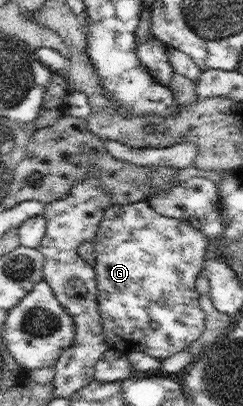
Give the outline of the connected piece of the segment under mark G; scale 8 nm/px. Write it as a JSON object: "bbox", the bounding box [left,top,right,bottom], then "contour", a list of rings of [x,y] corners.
{"bbox":[93,200,208,360],"contour":[[[140,200],[106,208],[93,243],[97,301],[110,350],[123,354],[142,351],[163,360],[192,347],[206,327],[205,314],[200,307],[201,294],[195,287],[207,255],[208,239],[204,233],[187,221],[160,215],[146,200]]]}

